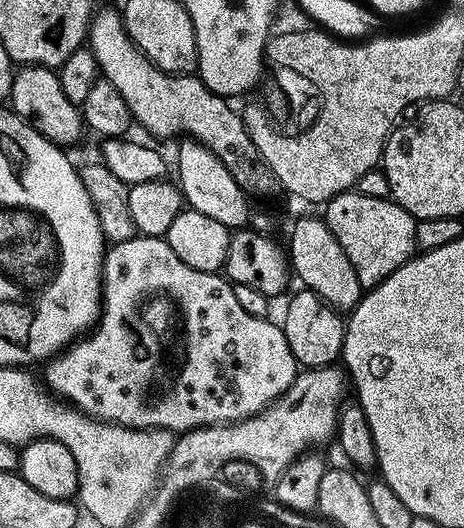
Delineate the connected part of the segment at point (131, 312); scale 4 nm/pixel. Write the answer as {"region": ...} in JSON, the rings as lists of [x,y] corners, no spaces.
{"region":[[[141,236],[120,244],[112,244],[106,249],[103,258],[103,290],[101,293],[101,311],[94,328],[82,338],[76,339],[70,348],[58,356],[46,361],[46,387],[60,401],[90,416],[93,420],[101,420],[108,424],[119,424],[122,428],[164,428],[176,434],[192,432],[194,428],[210,428],[221,424],[236,424],[239,420],[247,420],[258,412],[268,408],[275,399],[295,381],[297,365],[293,358],[293,350],[289,350],[289,342],[285,338],[282,327],[275,324],[267,316],[249,314],[237,303],[237,294],[230,280],[219,272],[202,272],[193,270],[193,266],[185,266],[177,254],[167,245],[166,239],[157,236]]]}

